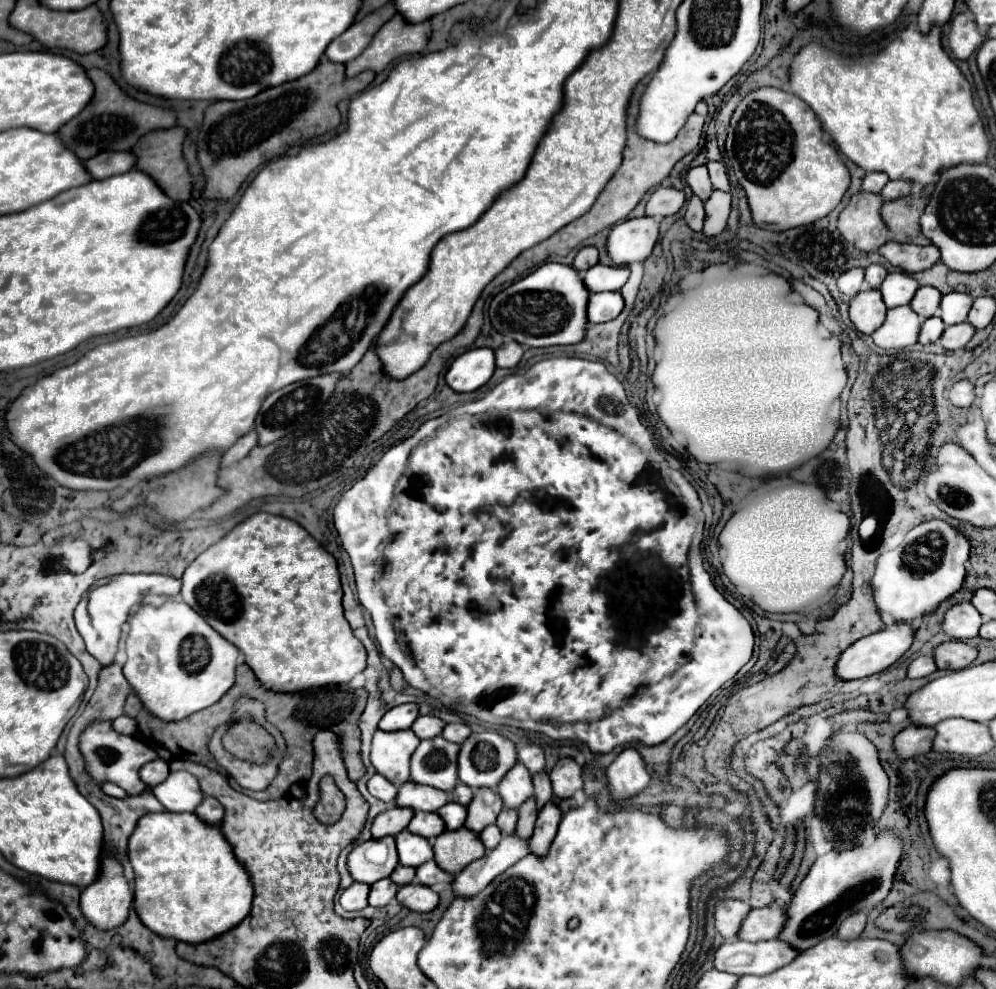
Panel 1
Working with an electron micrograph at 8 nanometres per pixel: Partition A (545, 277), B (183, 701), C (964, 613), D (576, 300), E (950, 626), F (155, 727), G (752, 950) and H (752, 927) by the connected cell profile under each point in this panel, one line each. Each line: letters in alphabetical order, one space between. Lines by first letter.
A D
B
C E
F
G
H

